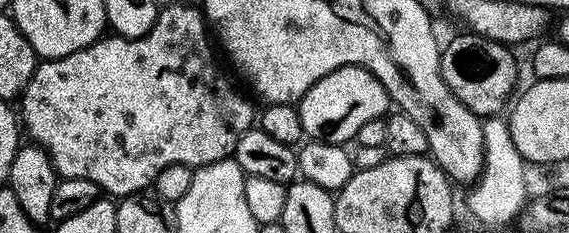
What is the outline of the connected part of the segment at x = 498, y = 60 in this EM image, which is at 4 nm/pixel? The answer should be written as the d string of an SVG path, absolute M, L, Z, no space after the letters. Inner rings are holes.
M463 33L445 41L441 48L440 73L462 104L479 117L498 117L507 110L518 83L518 63L509 46L486 36ZM507 102L507 103L506 103ZM503 110L503 111L502 111Z

